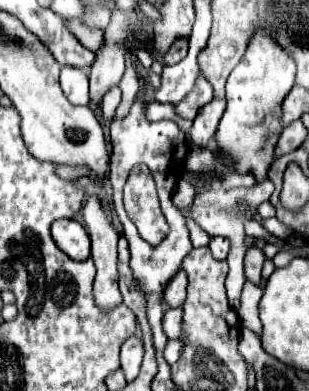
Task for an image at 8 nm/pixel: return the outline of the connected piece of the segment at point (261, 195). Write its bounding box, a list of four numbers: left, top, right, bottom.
[190,178,274,310]

